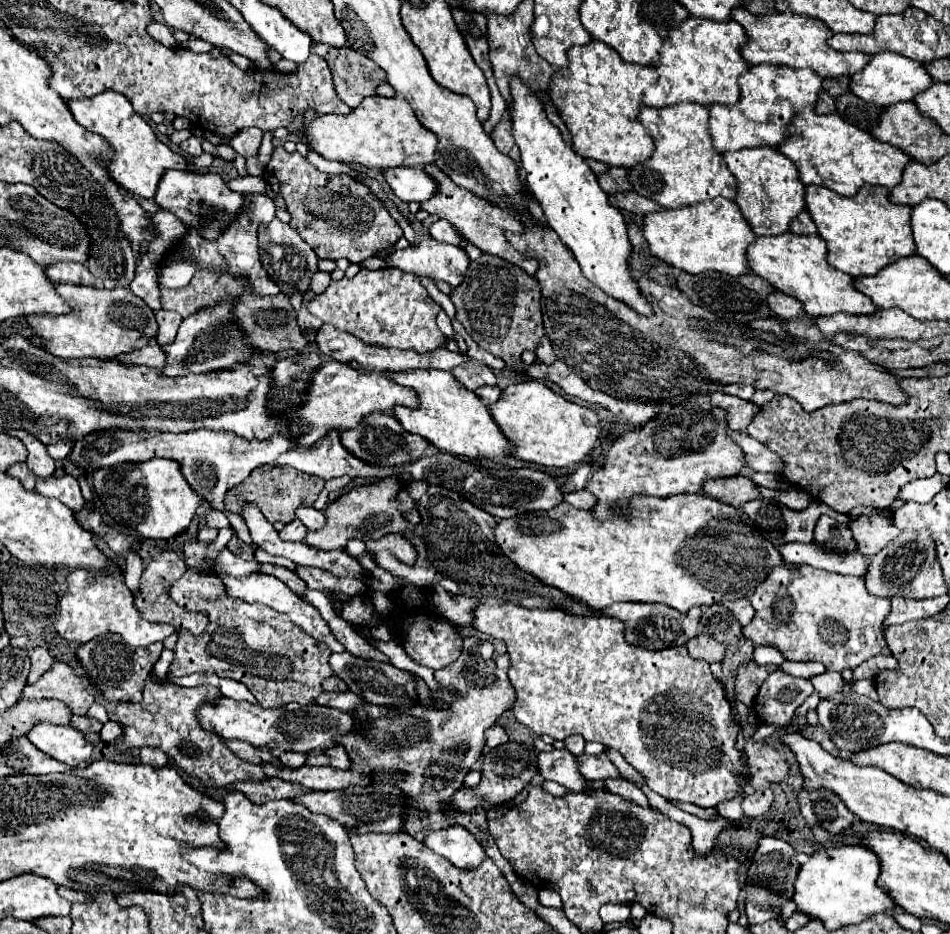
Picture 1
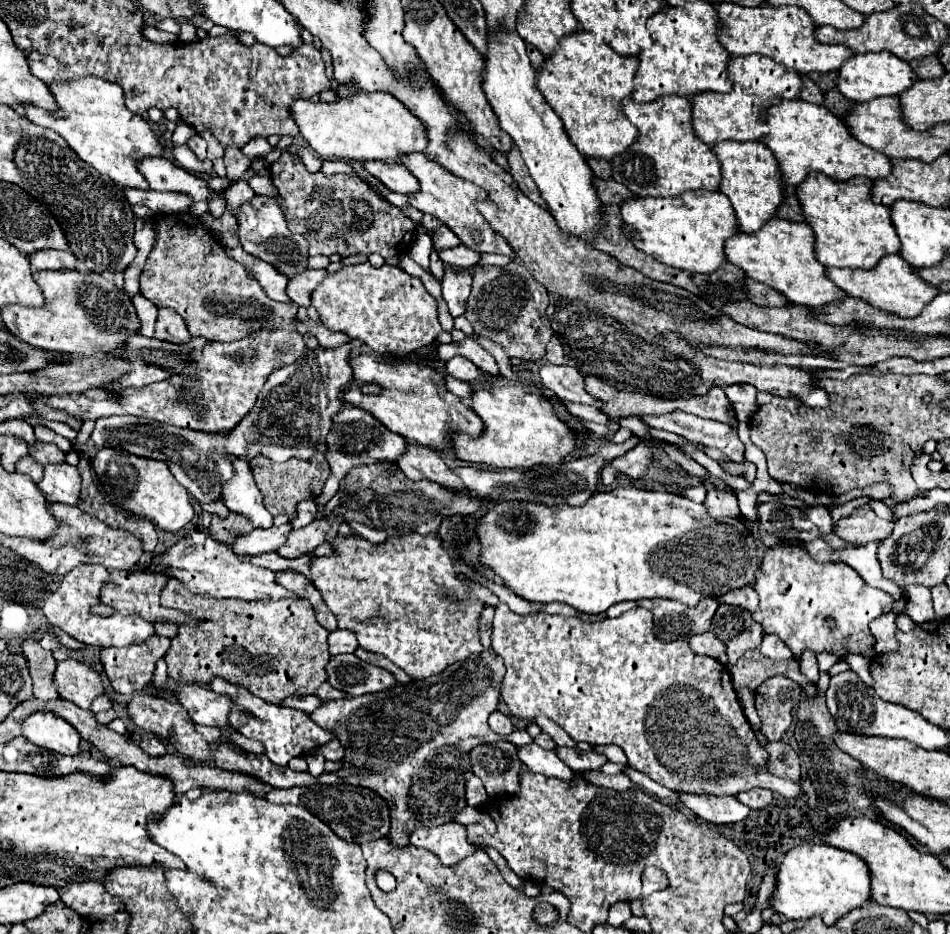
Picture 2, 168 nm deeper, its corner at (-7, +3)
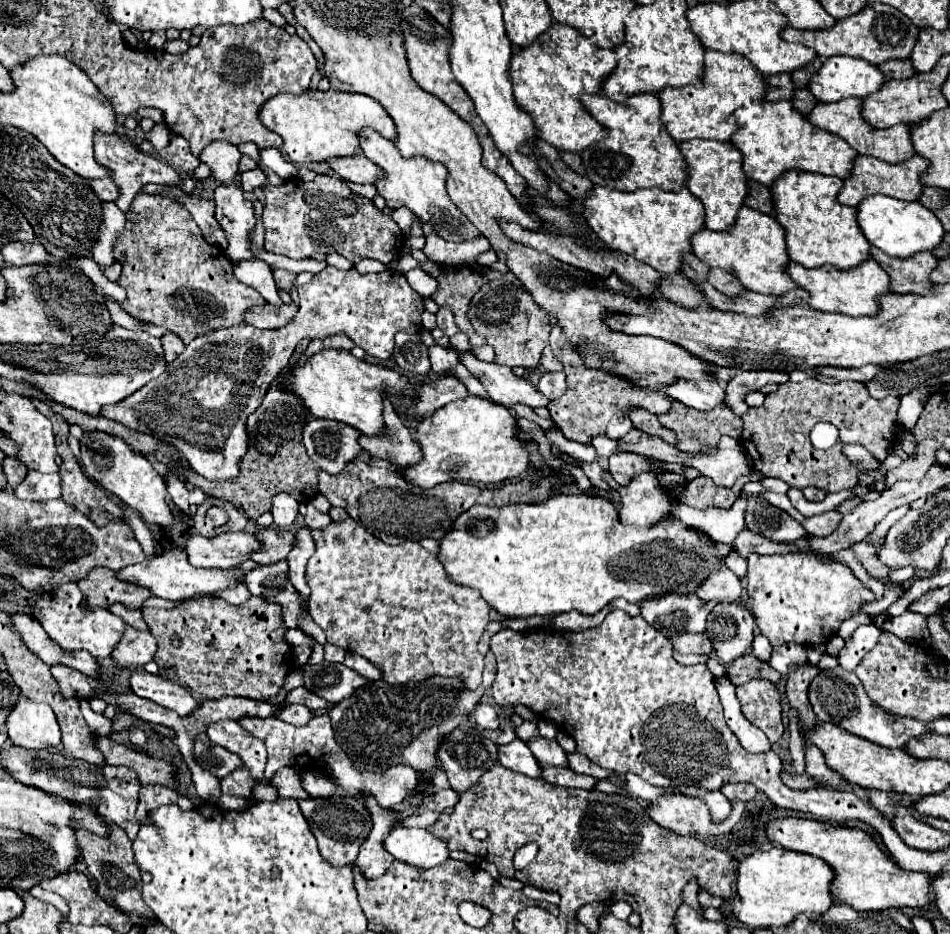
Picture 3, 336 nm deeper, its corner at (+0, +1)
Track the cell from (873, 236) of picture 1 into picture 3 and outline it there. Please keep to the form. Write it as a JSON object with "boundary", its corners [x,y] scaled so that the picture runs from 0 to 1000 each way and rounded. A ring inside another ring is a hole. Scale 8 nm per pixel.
{"boundary":[[[840,182],[825,184],[811,199],[815,233],[827,248],[827,268],[834,281],[846,287],[876,283],[884,289],[895,289],[912,278],[912,268],[916,268],[916,263],[912,263],[912,257],[903,251],[899,223],[878,216],[884,201],[884,191]]]}

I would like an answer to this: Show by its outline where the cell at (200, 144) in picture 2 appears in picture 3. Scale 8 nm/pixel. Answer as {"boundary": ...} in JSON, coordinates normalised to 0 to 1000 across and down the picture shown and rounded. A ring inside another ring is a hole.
{"boundary":[[[181,146],[179,154],[175,158],[171,158],[171,161],[166,161],[166,165],[171,167],[173,173],[177,173],[185,182],[192,182],[192,184],[196,184],[200,188],[206,182],[206,178],[211,176],[211,171],[204,165],[200,165],[198,152],[194,148],[187,148],[187,146]]]}

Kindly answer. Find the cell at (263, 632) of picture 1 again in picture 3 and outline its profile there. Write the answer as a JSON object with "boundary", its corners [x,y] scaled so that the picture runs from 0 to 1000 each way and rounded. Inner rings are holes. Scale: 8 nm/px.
{"boundary":[[[213,640],[198,642],[183,653],[152,651],[149,662],[156,668],[156,675],[166,685],[166,696],[162,709],[168,715],[181,715],[187,722],[192,734],[200,737],[204,743],[215,747],[236,747],[236,745],[255,745],[278,749],[291,745],[299,732],[299,726],[309,717],[309,698],[301,690],[301,668],[295,662],[295,649],[286,645],[276,645],[276,640],[263,640],[261,645],[246,649],[232,640]]]}

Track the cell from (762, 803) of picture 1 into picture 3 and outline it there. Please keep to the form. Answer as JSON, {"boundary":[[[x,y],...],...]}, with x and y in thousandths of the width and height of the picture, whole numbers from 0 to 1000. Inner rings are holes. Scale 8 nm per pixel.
{"boundary":[[[764,839],[758,844],[758,848],[768,857],[781,857],[781,859],[789,859],[796,852],[796,844],[792,839]]]}

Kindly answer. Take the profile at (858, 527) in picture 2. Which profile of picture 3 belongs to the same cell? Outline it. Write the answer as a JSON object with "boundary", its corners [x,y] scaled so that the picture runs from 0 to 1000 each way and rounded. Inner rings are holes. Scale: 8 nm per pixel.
{"boundary":[[[876,546],[876,548],[867,548],[867,550],[848,555],[844,559],[844,563],[853,574],[869,574],[869,572],[878,570],[878,563],[882,563],[882,555],[886,555],[886,550]]]}

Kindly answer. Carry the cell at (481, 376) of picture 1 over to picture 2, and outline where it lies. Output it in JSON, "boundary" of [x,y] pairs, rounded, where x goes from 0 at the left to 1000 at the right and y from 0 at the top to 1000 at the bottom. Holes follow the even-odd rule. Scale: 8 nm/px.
{"boundary":[[[489,383],[473,385],[473,390],[468,390],[468,392],[471,392],[471,400],[475,400],[477,405],[487,407],[487,409],[498,409],[498,407],[502,407],[506,403],[506,396],[498,388],[494,388]]]}

